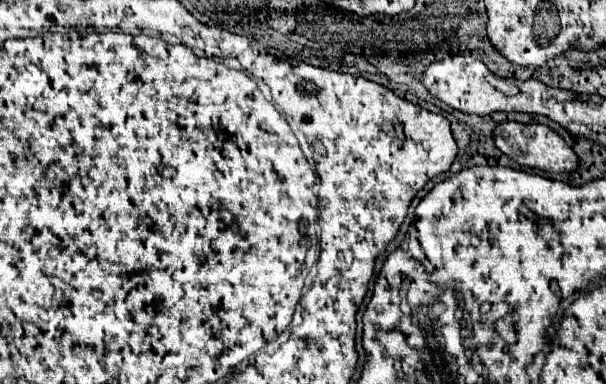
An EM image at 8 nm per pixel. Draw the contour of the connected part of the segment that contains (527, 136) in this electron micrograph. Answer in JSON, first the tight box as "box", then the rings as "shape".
{"box":[494,121,580,173],"shape":[[[504,121],[494,131],[494,143],[504,155],[514,159],[516,163],[532,169],[540,169],[540,171],[572,173],[578,169],[578,163],[580,163],[578,155],[566,145],[566,141],[546,125],[522,125],[522,123]]]}

